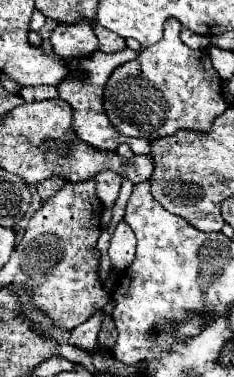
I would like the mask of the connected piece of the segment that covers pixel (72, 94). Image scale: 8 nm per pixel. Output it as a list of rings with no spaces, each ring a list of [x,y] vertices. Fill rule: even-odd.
[[[125,48],[121,52],[111,52],[111,54],[95,50],[89,56],[83,56],[83,58],[67,62],[69,74],[65,76],[65,80],[61,80],[61,84],[57,84],[57,92],[59,92],[59,98],[67,100],[71,104],[71,108],[75,110],[75,114],[73,114],[73,130],[77,132],[77,136],[83,142],[91,144],[93,148],[99,148],[99,150],[117,150],[117,146],[121,142],[127,142],[134,154],[149,154],[149,140],[121,136],[113,128],[113,124],[111,124],[111,120],[109,120],[109,116],[107,116],[107,112],[103,108],[103,88],[105,88],[105,82],[111,76],[111,72],[117,66],[133,60],[135,56],[137,56],[137,52],[131,50],[131,48]]]

